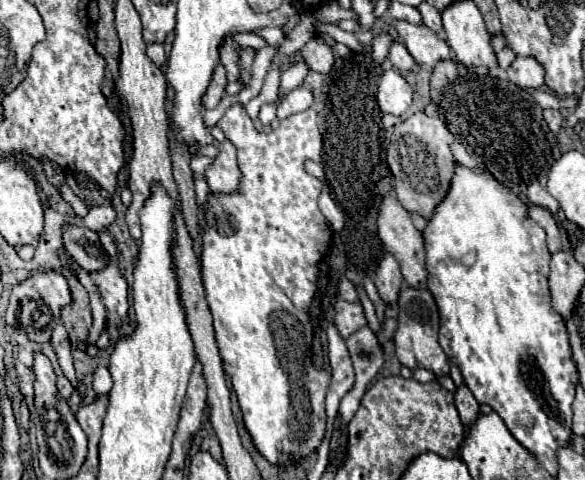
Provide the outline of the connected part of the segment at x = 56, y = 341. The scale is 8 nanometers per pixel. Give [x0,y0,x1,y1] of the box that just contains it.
[52,323,80,387]

